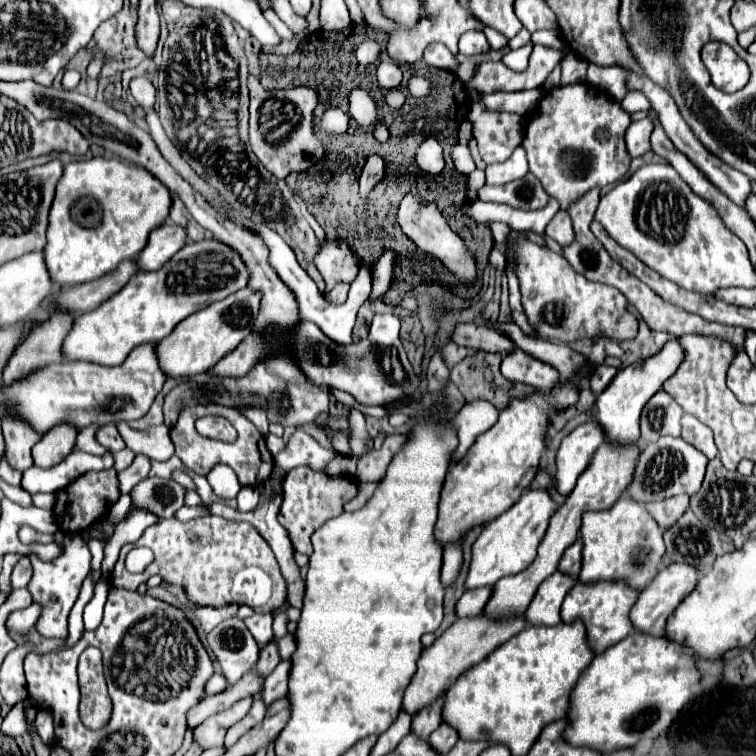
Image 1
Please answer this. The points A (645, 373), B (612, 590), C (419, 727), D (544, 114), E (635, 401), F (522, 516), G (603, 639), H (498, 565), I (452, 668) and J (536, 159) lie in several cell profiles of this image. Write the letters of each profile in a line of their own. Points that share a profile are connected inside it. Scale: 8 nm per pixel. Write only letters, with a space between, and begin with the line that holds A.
A E
B G
C
D J
F H
I

